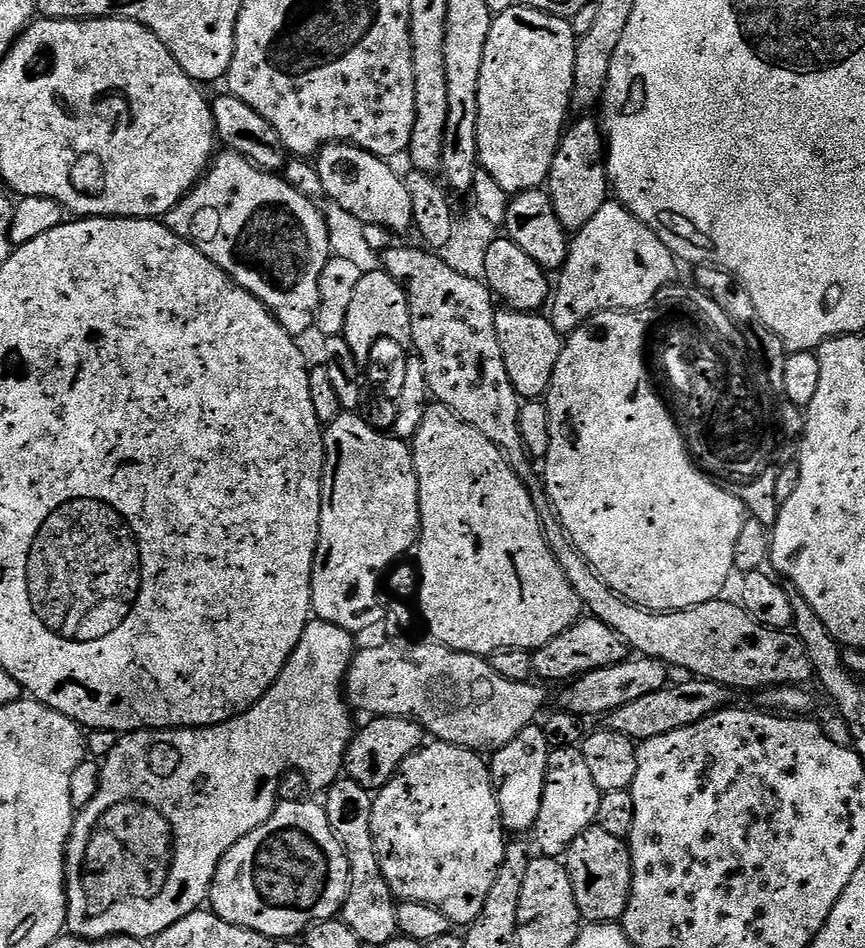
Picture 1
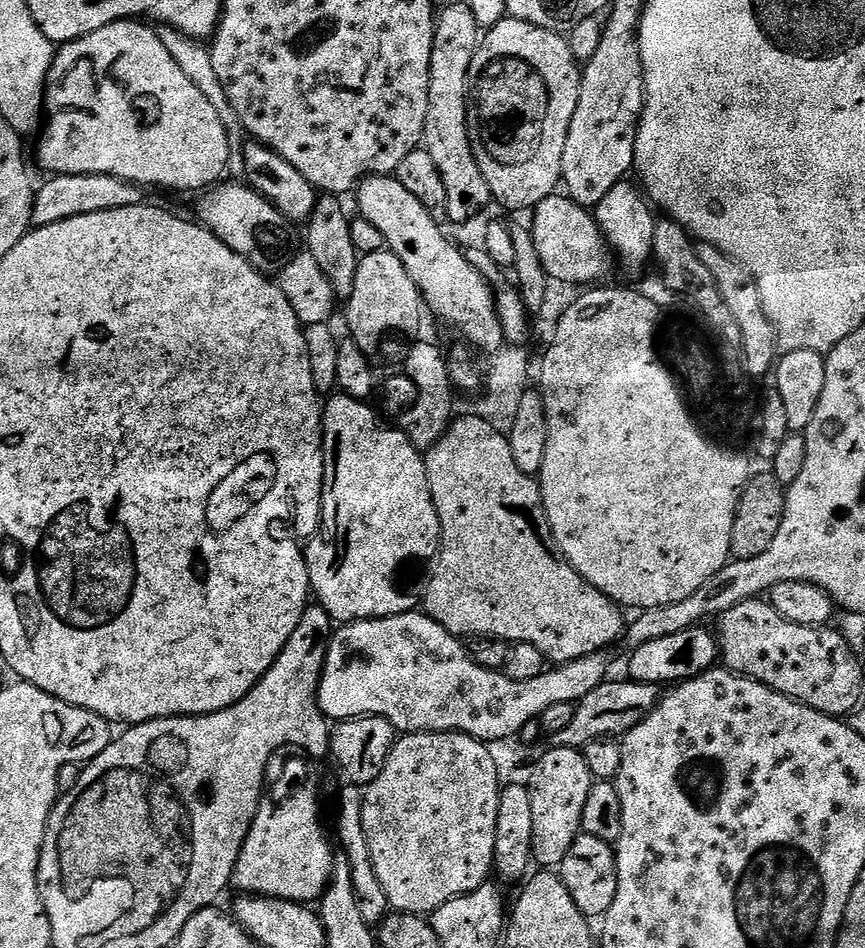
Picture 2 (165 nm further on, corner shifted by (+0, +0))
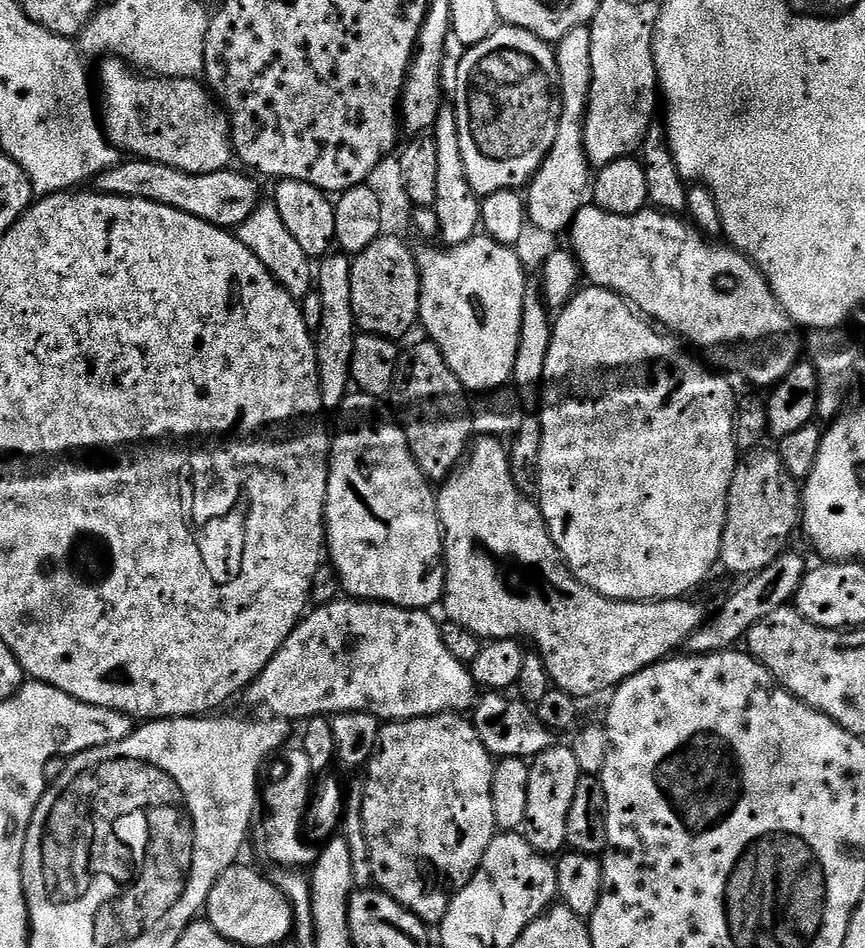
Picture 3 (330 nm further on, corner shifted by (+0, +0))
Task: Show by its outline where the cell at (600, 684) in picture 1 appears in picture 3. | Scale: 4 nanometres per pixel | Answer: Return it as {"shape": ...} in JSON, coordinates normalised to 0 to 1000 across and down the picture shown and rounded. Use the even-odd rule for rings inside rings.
{"shape":[[[908,580],[894,595],[886,597],[886,601],[864,609],[857,615],[860,617],[838,635],[837,642],[824,654],[822,651],[815,658],[807,660],[802,669],[798,669],[793,680],[794,687],[802,692],[820,692],[827,688],[850,685],[854,680],[851,678],[854,675],[857,678],[876,656],[890,652],[895,643],[914,638],[919,634],[920,623],[932,602],[928,589],[916,581]]]}

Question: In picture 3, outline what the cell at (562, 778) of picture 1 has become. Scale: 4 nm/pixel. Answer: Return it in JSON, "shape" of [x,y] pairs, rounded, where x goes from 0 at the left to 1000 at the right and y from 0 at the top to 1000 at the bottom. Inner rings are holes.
{"shape":[[[657,787],[636,788],[614,803],[613,829],[608,833],[608,863],[603,878],[620,899],[638,905],[653,898],[654,863],[659,863],[659,849],[664,847],[664,833],[672,818],[668,804]]]}

